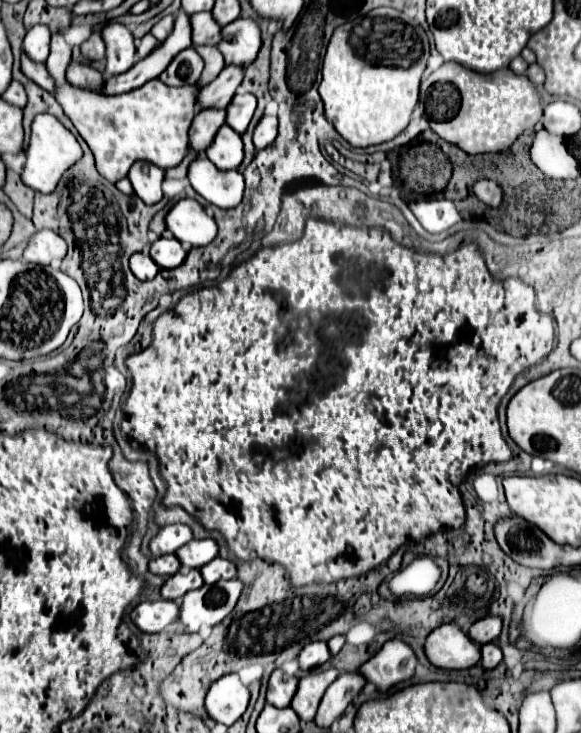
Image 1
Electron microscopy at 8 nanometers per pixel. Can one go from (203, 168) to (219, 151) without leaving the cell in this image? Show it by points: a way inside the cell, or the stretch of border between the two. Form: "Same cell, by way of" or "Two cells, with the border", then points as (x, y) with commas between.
Two cells, with the border (205, 153), (206, 156), (220, 170), (230, 171), (238, 169)

